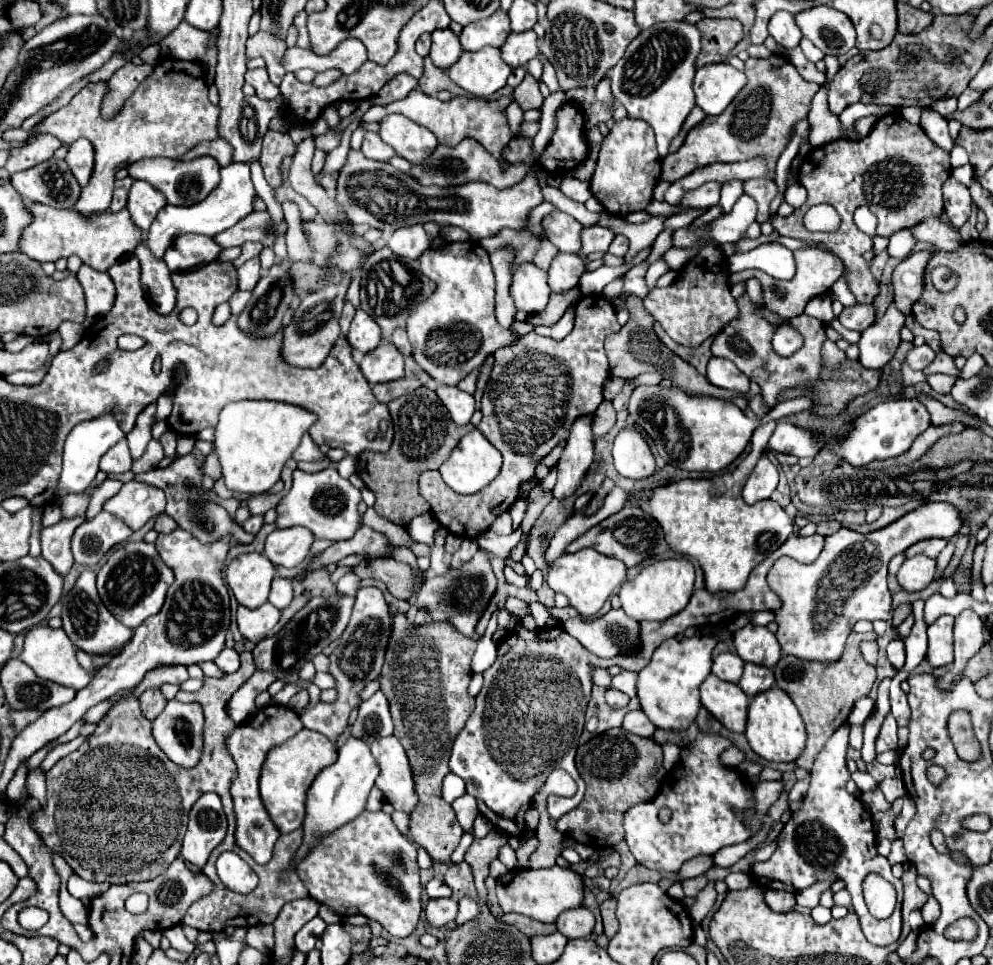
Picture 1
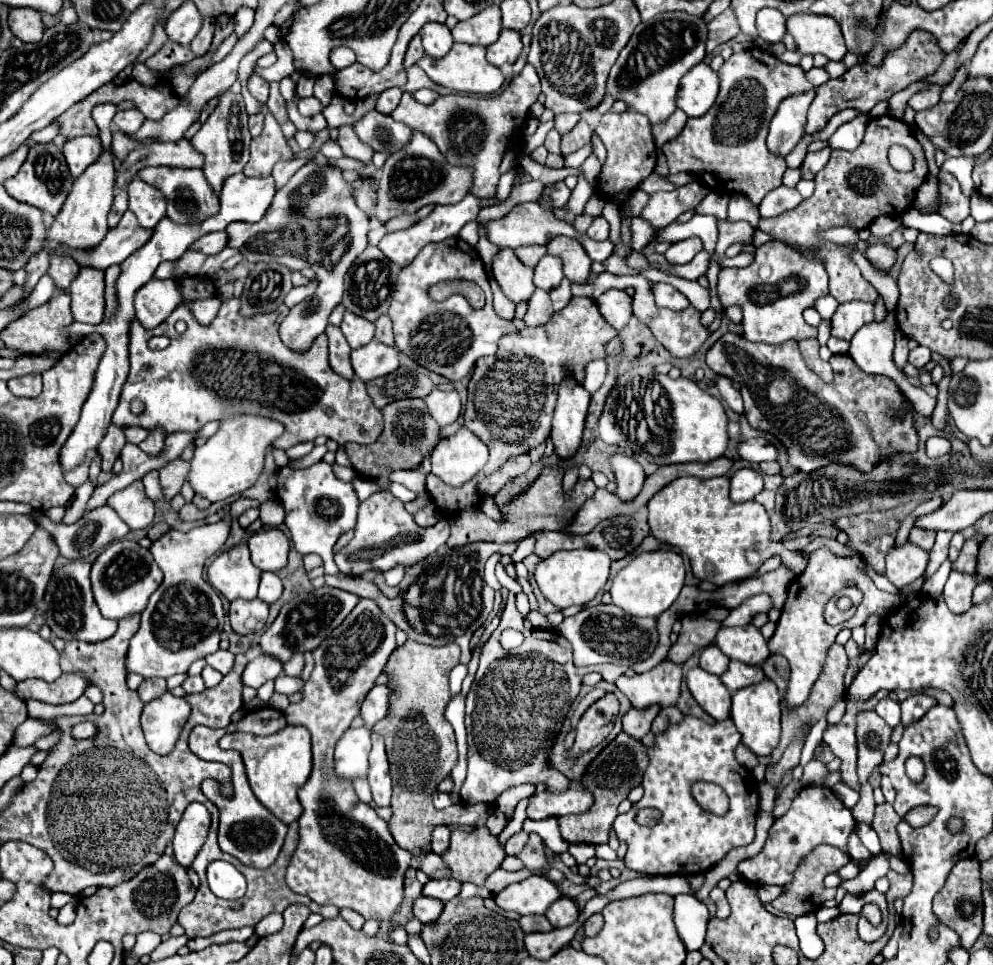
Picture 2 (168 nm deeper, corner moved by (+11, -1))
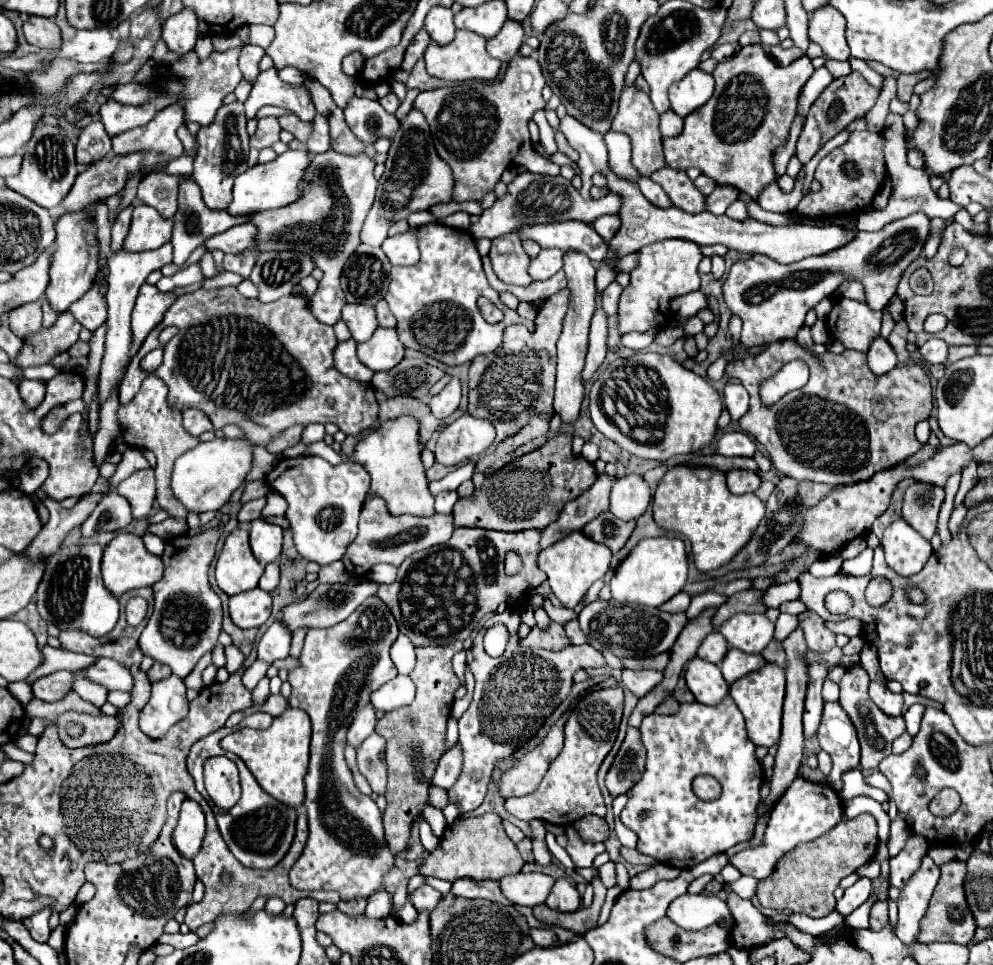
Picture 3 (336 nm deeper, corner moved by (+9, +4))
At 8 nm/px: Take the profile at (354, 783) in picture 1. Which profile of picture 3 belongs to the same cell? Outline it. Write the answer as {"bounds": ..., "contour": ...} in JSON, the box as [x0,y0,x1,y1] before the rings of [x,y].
{"bounds":[348,702,376,748],"contour":[[[368,702],[362,710],[358,710],[358,716],[352,720],[348,728],[348,744],[358,748],[372,732],[376,726],[376,708],[372,702]]]}

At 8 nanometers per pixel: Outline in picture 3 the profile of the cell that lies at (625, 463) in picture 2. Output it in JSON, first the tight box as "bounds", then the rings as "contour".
{"bounds":[610,476,650,520],"contour":[[[640,476],[618,478],[612,486],[610,512],[620,520],[638,520],[650,504],[650,488]]]}

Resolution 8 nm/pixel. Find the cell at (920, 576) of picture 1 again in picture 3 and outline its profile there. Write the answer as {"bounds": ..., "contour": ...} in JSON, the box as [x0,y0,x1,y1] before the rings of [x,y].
{"bounds":[880,518,932,576],"contour":[[[904,518],[892,522],[884,530],[880,546],[884,550],[886,564],[902,576],[918,574],[932,554],[930,542],[922,538]]]}

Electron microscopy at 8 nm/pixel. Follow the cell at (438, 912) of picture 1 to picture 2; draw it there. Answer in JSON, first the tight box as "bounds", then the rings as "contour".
{"bounds":[414,895,444,925],"contour":[[[420,895],[414,901],[414,917],[420,919],[424,925],[436,921],[442,911],[444,911],[444,903],[440,899],[432,899],[432,897],[422,897]]]}

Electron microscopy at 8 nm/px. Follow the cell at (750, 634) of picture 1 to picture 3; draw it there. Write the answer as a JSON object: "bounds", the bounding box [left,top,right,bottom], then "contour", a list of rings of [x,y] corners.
{"bounds":[720,614,774,654],"contour":[[[738,614],[726,620],[720,628],[732,648],[760,654],[774,636],[774,624],[764,614]]]}

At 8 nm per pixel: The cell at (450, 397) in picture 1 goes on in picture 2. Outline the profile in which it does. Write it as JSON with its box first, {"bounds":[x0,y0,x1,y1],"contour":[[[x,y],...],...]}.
{"bounds":[424,389,460,427],"contour":[[[434,389],[424,401],[428,403],[430,415],[438,421],[440,427],[454,423],[460,415],[460,397],[456,391]]]}

